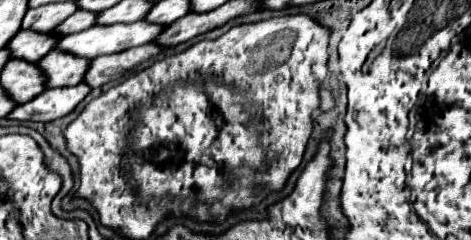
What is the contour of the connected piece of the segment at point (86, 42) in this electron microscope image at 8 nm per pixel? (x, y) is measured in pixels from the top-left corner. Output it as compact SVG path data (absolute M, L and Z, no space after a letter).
M135 21L133 25L95 25L81 33L61 37L55 49L75 57L93 59L151 43L161 29L161 25L149 25L147 21Z

